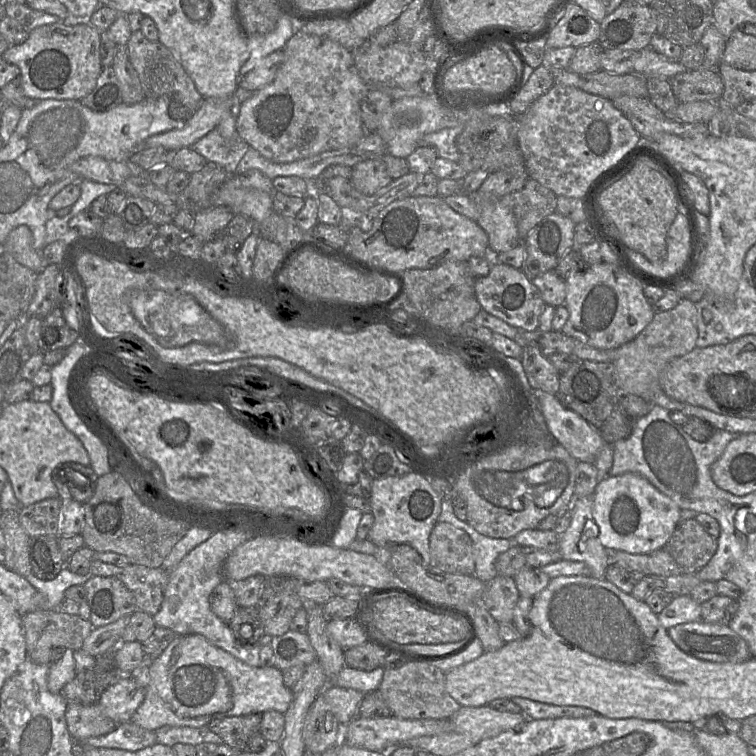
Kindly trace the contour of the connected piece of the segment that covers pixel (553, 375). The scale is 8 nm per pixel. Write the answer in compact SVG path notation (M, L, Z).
M534 346L523 347L521 363L530 386L534 390L542 390L549 394L555 394L559 389L560 373Z

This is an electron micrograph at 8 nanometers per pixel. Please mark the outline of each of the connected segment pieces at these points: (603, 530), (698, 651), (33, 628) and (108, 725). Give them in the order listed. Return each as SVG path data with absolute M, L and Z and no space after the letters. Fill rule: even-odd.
M627 472L601 478L593 494L593 518L599 527L599 540L608 551L646 554L665 548L680 523L680 507L640 474Z
M698 620L671 627L668 635L682 651L701 660L741 663L752 657L746 641L728 624Z
M59 609L38 610L22 615L27 658L36 664L50 664L51 650L56 647L71 650L81 649L86 637L94 629L89 620L82 619L78 614L71 615Z
M68 702L65 719L68 732L75 742L106 735L117 727L116 723L101 711L98 703L83 705Z

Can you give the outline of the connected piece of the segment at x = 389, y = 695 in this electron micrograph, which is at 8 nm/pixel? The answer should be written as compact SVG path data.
M406 662L400 668L385 669L378 690L392 716L401 719L449 719L461 708L446 690L445 673L427 662Z

